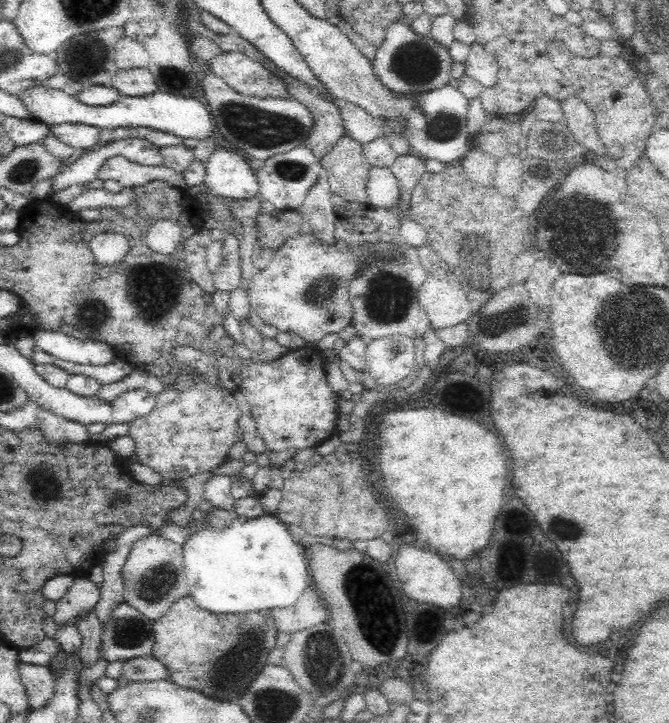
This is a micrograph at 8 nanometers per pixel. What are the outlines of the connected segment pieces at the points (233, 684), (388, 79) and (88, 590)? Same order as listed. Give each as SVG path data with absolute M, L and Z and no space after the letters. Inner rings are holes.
M190 596L180 598L153 624L155 643L151 654L169 672L169 679L182 688L196 688L218 700L235 701L235 697L254 680L260 658L276 644L276 625L271 612L262 610L250 614L213 614L203 610Z
M406 18L387 28L382 46L372 53L374 54L372 72L376 75L376 79L396 97L433 91L447 85L450 80L450 68L454 60L449 51L438 45L431 36L422 37L414 33Z
M89 578L76 579L64 596L57 601L57 612L53 617L56 628L63 624L76 625L77 620L88 616L96 608L101 595L101 586Z

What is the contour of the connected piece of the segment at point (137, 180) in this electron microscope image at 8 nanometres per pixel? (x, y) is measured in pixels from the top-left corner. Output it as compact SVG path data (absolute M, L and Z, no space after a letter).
M113 156L99 167L97 178L116 180L122 188L142 186L152 180L165 180L174 186L184 189L183 174L167 166L144 166L130 162L124 156Z

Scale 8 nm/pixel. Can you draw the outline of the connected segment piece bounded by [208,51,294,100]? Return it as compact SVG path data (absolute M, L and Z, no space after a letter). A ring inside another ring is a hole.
M243 52L219 54L208 65L216 76L244 96L259 99L294 99L288 92L287 84L281 78Z

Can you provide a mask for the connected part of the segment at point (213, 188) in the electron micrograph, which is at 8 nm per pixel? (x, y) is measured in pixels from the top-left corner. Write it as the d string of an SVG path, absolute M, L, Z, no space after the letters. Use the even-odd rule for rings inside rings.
M214 141L214 150L205 163L205 190L221 198L250 198L257 194L255 171L246 159Z

